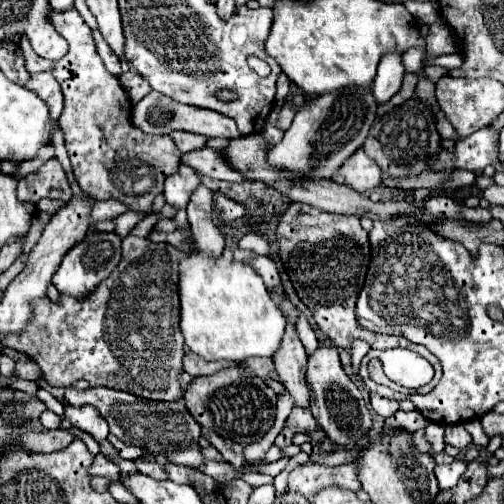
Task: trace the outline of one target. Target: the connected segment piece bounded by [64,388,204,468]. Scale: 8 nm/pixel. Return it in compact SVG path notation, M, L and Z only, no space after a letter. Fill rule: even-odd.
M66 388L64 400L72 406L84 406L92 404L100 410L102 418L108 422L110 432L120 438L122 442L148 448L152 452L164 452L170 462L182 464L188 468L200 468L204 464L204 458L200 454L198 438L200 438L200 426L190 416L182 400L178 402L154 402L146 400L128 392L110 390L110 388L90 388L84 392L78 392L74 388Z

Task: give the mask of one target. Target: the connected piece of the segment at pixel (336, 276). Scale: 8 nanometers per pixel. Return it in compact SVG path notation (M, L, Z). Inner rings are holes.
M292 202L286 210L282 222L278 224L278 248L280 258L288 270L288 276L296 288L298 298L312 310L318 328L332 340L332 344L350 350L350 340L360 338L366 340L372 348L408 348L424 356L434 367L434 377L425 386L409 391L417 394L428 394L442 377L440 361L424 346L412 344L404 336L374 334L358 328L354 309L358 300L358 292L362 290L368 262L370 262L370 242L368 232L360 226L358 216L330 214L322 212L314 206Z

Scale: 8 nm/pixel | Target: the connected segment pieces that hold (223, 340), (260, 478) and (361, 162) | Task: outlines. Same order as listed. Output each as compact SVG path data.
M224 248L224 252L218 258L214 258L214 260L210 256L206 256L206 254L192 254L192 256L184 258L180 262L180 268L178 268L178 292L180 292L180 330L182 330L182 336L184 336L184 342L194 354L202 356L204 360L234 360L236 362L236 360L248 360L248 358L254 358L254 356L274 356L274 352L278 350L282 334L284 334L286 318L282 316L278 306L274 304L274 300L266 292L266 286L264 286L260 274L250 264L236 262L232 258L232 250L230 248Z
M247 472L243 476L243 480L252 487L258 487L265 484L273 484L274 478L266 474Z
M360 148L334 172L332 180L350 186L356 192L366 192L380 186L380 172L382 170L378 168L378 164L372 158L368 158Z

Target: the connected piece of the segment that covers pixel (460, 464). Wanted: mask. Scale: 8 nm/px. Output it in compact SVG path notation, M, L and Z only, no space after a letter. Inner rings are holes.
M454 460L452 464L436 466L434 472L436 472L436 478L438 478L440 490L450 490L460 480L464 470L466 470L466 462L464 460Z

